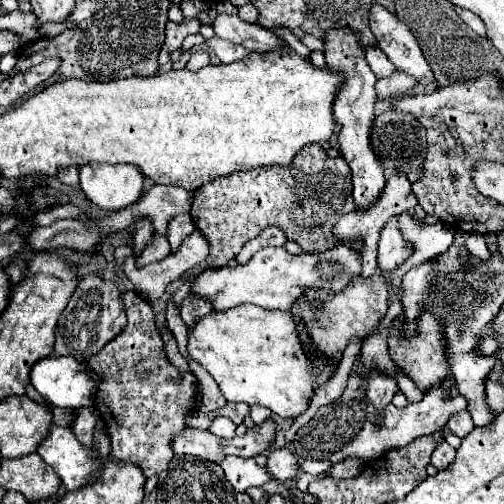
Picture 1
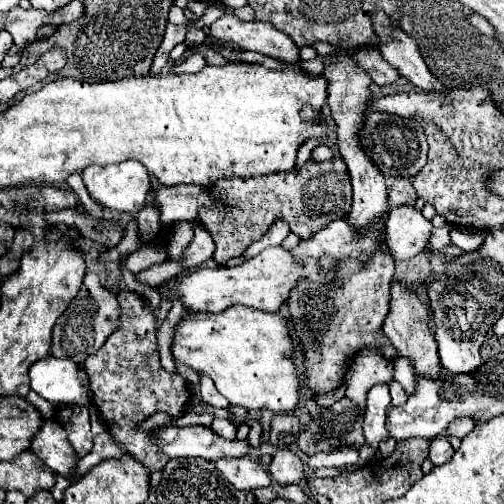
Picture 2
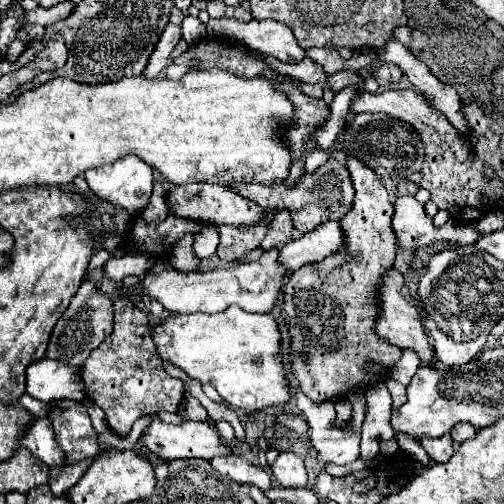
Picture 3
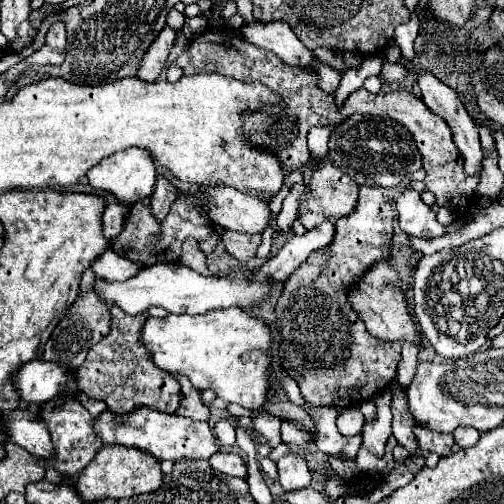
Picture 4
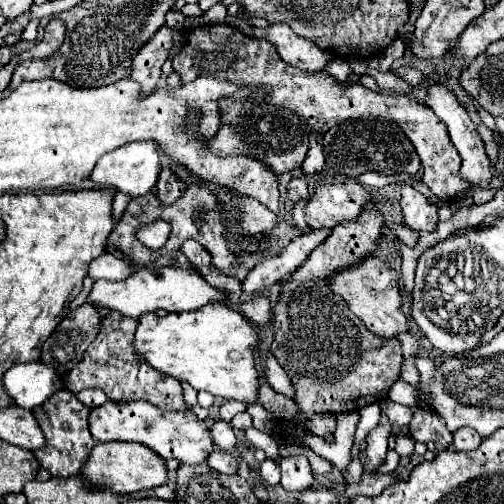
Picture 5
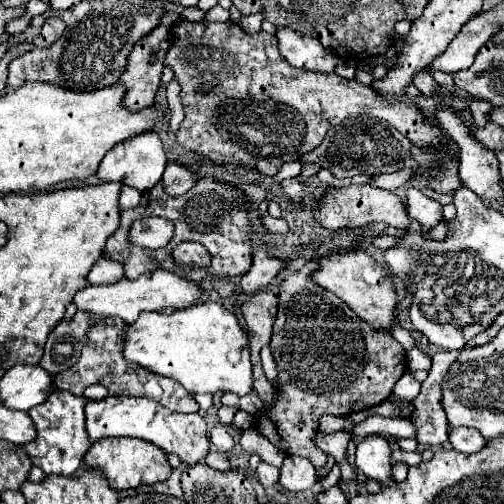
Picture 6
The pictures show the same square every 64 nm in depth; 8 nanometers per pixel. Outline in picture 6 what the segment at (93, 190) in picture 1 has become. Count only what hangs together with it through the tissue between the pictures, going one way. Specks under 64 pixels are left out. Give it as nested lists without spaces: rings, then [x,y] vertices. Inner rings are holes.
[[[146,130],[138,136],[132,136],[120,144],[116,144],[102,160],[100,168],[98,168],[98,178],[102,182],[124,182],[126,186],[134,186],[140,192],[150,190],[154,184],[158,184],[162,180],[164,168],[166,168],[166,154],[162,148],[162,140],[158,136],[158,132]]]

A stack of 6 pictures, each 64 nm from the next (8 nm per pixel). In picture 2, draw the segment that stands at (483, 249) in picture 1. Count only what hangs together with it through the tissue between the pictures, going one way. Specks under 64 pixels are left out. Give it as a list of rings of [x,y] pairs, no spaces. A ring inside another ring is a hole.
[[[450,224],[449,228],[452,244],[456,244],[456,246],[462,248],[462,250],[480,248],[480,242],[484,242],[484,238],[486,238],[486,232],[484,232],[484,230],[466,228],[466,226],[454,226],[454,224]]]

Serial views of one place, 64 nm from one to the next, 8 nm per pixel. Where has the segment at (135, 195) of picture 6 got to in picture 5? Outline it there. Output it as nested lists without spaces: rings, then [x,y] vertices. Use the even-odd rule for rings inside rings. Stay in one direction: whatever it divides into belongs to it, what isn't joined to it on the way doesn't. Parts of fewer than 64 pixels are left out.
[[[116,192],[116,194],[114,194],[114,204],[112,204],[112,210],[114,210],[114,220],[116,220],[116,222],[120,220],[120,216],[122,216],[122,212],[126,210],[128,202],[132,202],[132,198],[128,198],[124,192]]]

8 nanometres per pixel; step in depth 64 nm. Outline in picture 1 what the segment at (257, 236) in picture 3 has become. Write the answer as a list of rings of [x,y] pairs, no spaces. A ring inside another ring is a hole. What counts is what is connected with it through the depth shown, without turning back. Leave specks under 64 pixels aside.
[[[320,144],[304,146],[288,168],[256,168],[248,172],[234,172],[232,176],[220,176],[198,188],[192,204],[192,220],[210,242],[210,256],[206,262],[212,268],[226,266],[232,258],[238,256],[248,240],[256,238],[268,226],[284,228],[286,236],[296,240],[304,252],[324,252],[334,246],[334,236],[330,232],[332,224],[336,224],[336,220],[348,212],[354,212],[350,168],[340,156],[328,158]]]

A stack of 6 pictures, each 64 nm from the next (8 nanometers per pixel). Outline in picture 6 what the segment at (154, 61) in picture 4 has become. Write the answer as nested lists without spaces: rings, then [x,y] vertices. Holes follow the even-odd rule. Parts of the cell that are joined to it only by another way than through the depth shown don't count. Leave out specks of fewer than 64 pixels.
[[[160,26],[160,28],[154,28],[152,32],[148,32],[146,36],[142,36],[134,44],[134,50],[128,56],[126,70],[122,72],[122,76],[118,80],[118,84],[126,88],[122,108],[128,108],[130,112],[142,112],[142,110],[146,110],[148,106],[154,104],[154,96],[156,96],[156,92],[160,88],[160,76],[162,76],[162,68],[164,68],[164,56],[166,56],[166,52],[170,48],[170,40],[172,40],[170,28]]]

